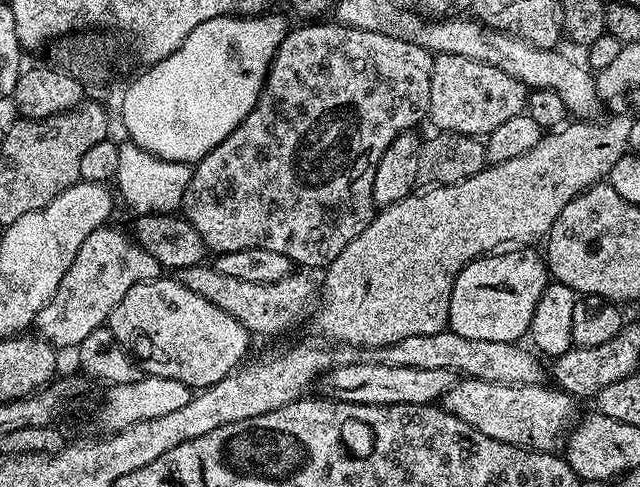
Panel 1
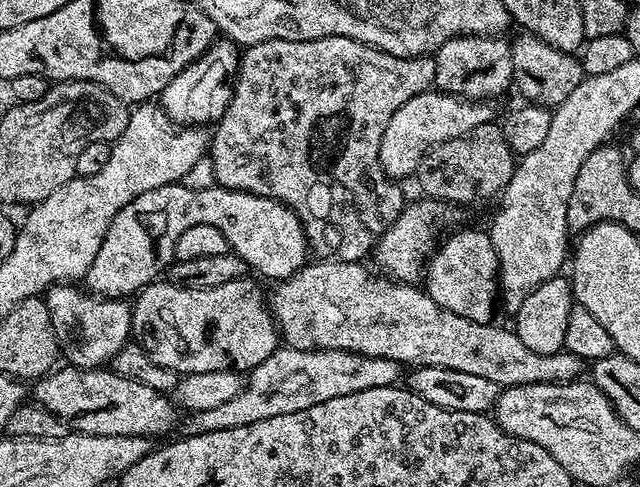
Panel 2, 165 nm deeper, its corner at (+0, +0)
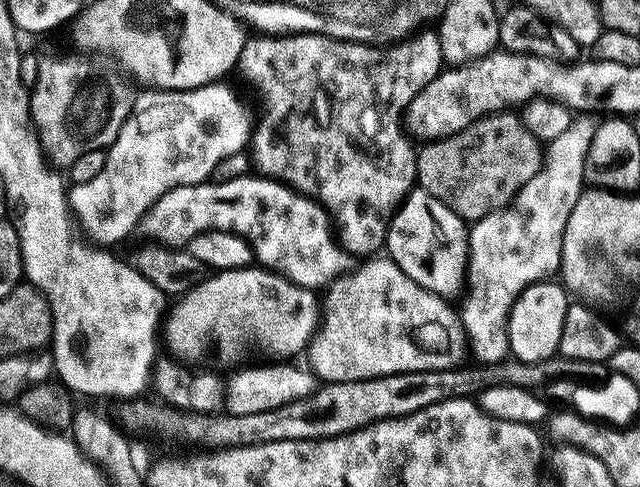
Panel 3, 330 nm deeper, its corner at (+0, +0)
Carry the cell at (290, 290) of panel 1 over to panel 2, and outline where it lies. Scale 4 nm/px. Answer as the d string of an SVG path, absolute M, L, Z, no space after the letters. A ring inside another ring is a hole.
M317 259L315 261L316 264L312 263L305 263L304 267L298 269L290 278L279 281L273 287L276 289L272 293L269 291L266 296L268 310L271 312L273 320L276 321L276 326L283 343L294 350L302 350L303 352L310 352L318 348L342 350L343 352L357 352L363 356L381 356L387 360L398 362L401 366L419 366L422 368L426 366L438 366L439 368L449 368L450 370L462 370L462 374L478 374L482 378L490 378L490 382L500 385L501 389L522 386L523 384L570 384L583 373L580 372L583 368L585 371L585 361L578 359L574 354L566 351L559 352L558 354L534 354L534 350L527 349L522 343L522 338L518 338L511 327L495 328L495 323L492 322L479 324L470 318L462 318L450 310L440 308L438 302L430 299L427 291L421 290L419 287L416 289L416 286L408 282L397 282L391 278L385 278L383 275L373 271L371 267L369 267L370 269L363 268L365 266L363 263L347 264L341 260L322 259Z

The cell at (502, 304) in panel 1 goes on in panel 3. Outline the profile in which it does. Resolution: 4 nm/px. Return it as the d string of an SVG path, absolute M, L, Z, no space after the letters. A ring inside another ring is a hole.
M416 186L400 200L387 223L387 255L411 280L445 298L461 291L466 280L469 234L461 216L438 202L425 188Z

